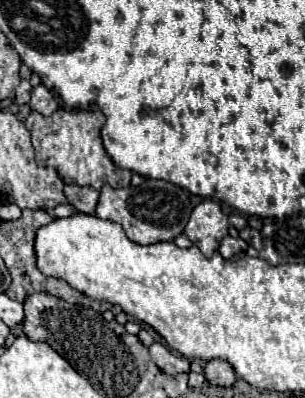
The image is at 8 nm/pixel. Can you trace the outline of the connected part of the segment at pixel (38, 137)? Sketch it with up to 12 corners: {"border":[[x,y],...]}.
{"border":[[30,112],[36,164],[66,184],[130,184],[102,146],[104,114]]}

